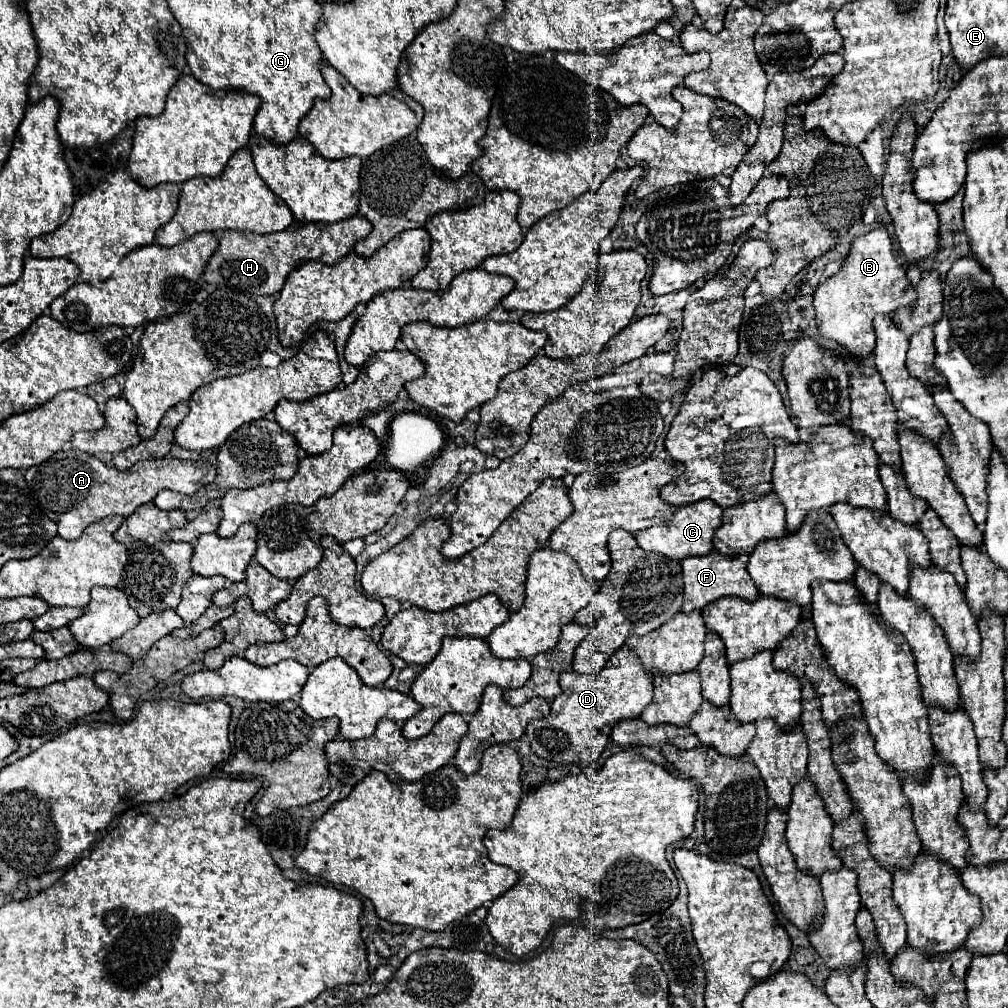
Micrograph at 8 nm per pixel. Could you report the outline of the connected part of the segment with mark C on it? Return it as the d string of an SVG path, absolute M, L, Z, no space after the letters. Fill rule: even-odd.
M703 499L703 501L675 509L673 519L667 523L637 531L635 539L641 549L663 553L665 557L671 557L675 561L681 561L683 557L689 557L689 555L707 555L707 551L713 549L713 533L721 525L721 515L723 515L723 509L717 503L713 503L711 499Z

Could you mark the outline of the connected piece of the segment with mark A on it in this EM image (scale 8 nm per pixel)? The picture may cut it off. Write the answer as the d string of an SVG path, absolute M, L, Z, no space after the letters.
M69 449L69 451L57 451L41 465L29 467L25 473L25 481L35 501L41 503L43 513L57 523L59 537L79 539L85 527L91 525L93 521L99 521L107 515L129 517L143 503L151 503L157 497L157 493L163 489L193 495L201 487L209 485L215 479L215 475L217 469L211 463L183 461L175 457L147 459L135 463L127 471L119 471L99 461L95 455Z

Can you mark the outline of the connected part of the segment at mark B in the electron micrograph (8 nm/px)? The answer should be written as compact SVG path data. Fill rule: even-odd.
M879 227L857 237L851 243L851 251L841 269L815 289L813 305L817 313L817 329L823 337L835 339L843 345L855 359L865 359L875 349L873 317L877 313L891 313L901 305L911 305L915 297L917 293L907 279L905 265L897 263L893 257L893 243L887 229Z

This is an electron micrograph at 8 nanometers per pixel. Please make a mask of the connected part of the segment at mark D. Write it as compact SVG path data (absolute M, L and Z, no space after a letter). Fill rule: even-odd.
M627 645L617 649L609 657L603 671L597 675L565 671L559 677L563 693L553 699L551 713L545 719L537 719L527 725L527 743L539 757L547 761L575 765L593 763L605 749L613 725L623 719L637 719L643 713L643 709L651 703L651 681L651 675L645 673L639 657L633 649L627 649Z

